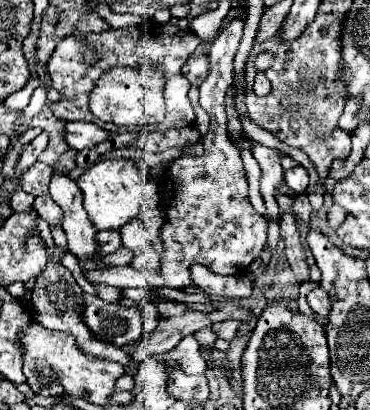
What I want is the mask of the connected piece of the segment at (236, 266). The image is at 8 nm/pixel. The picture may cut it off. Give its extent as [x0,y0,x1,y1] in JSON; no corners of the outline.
[83,18,267,288]

